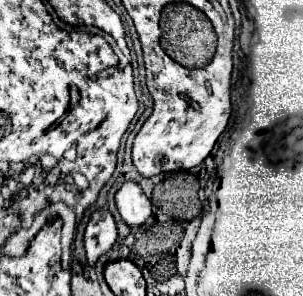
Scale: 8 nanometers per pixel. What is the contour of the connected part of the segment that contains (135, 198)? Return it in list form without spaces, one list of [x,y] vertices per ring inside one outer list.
[[[124,182],[116,192],[116,206],[122,220],[130,228],[142,226],[152,216],[152,202],[146,198],[142,188],[134,182]]]

